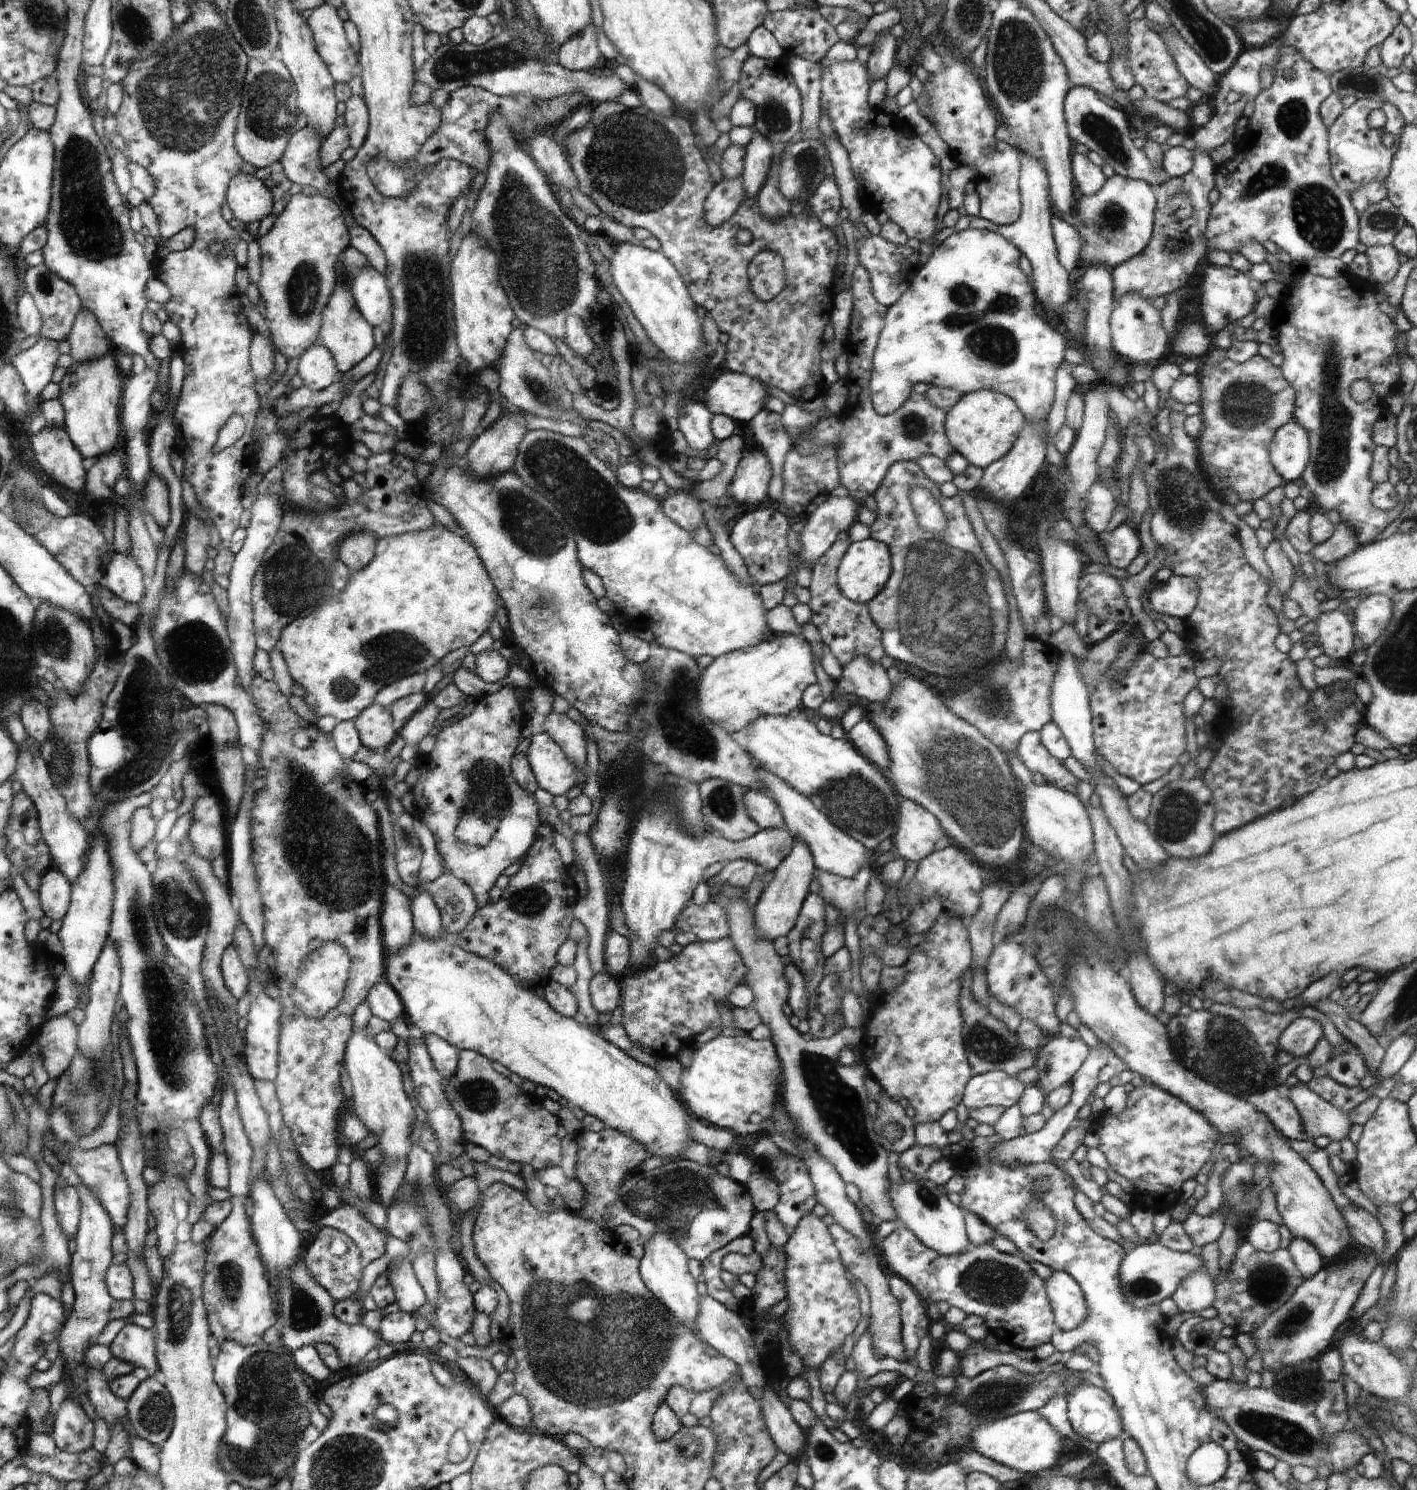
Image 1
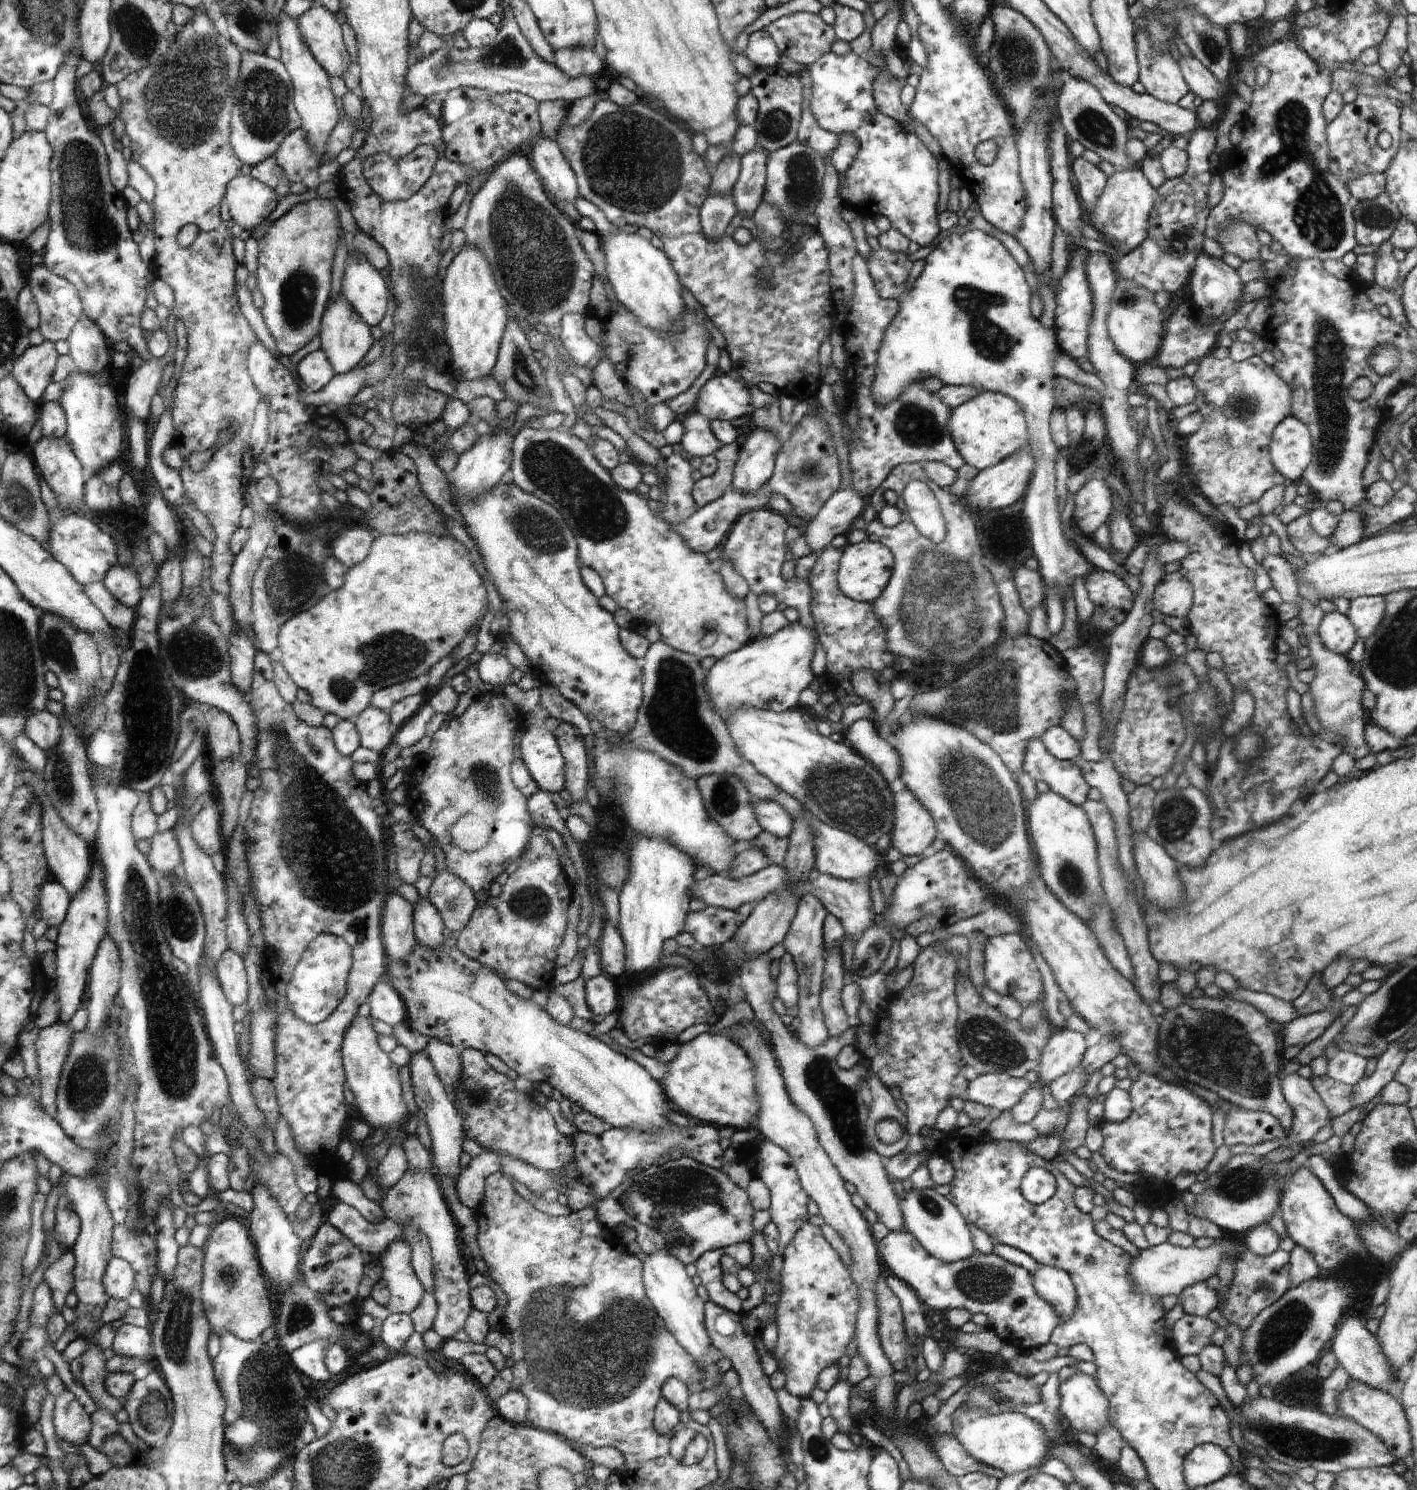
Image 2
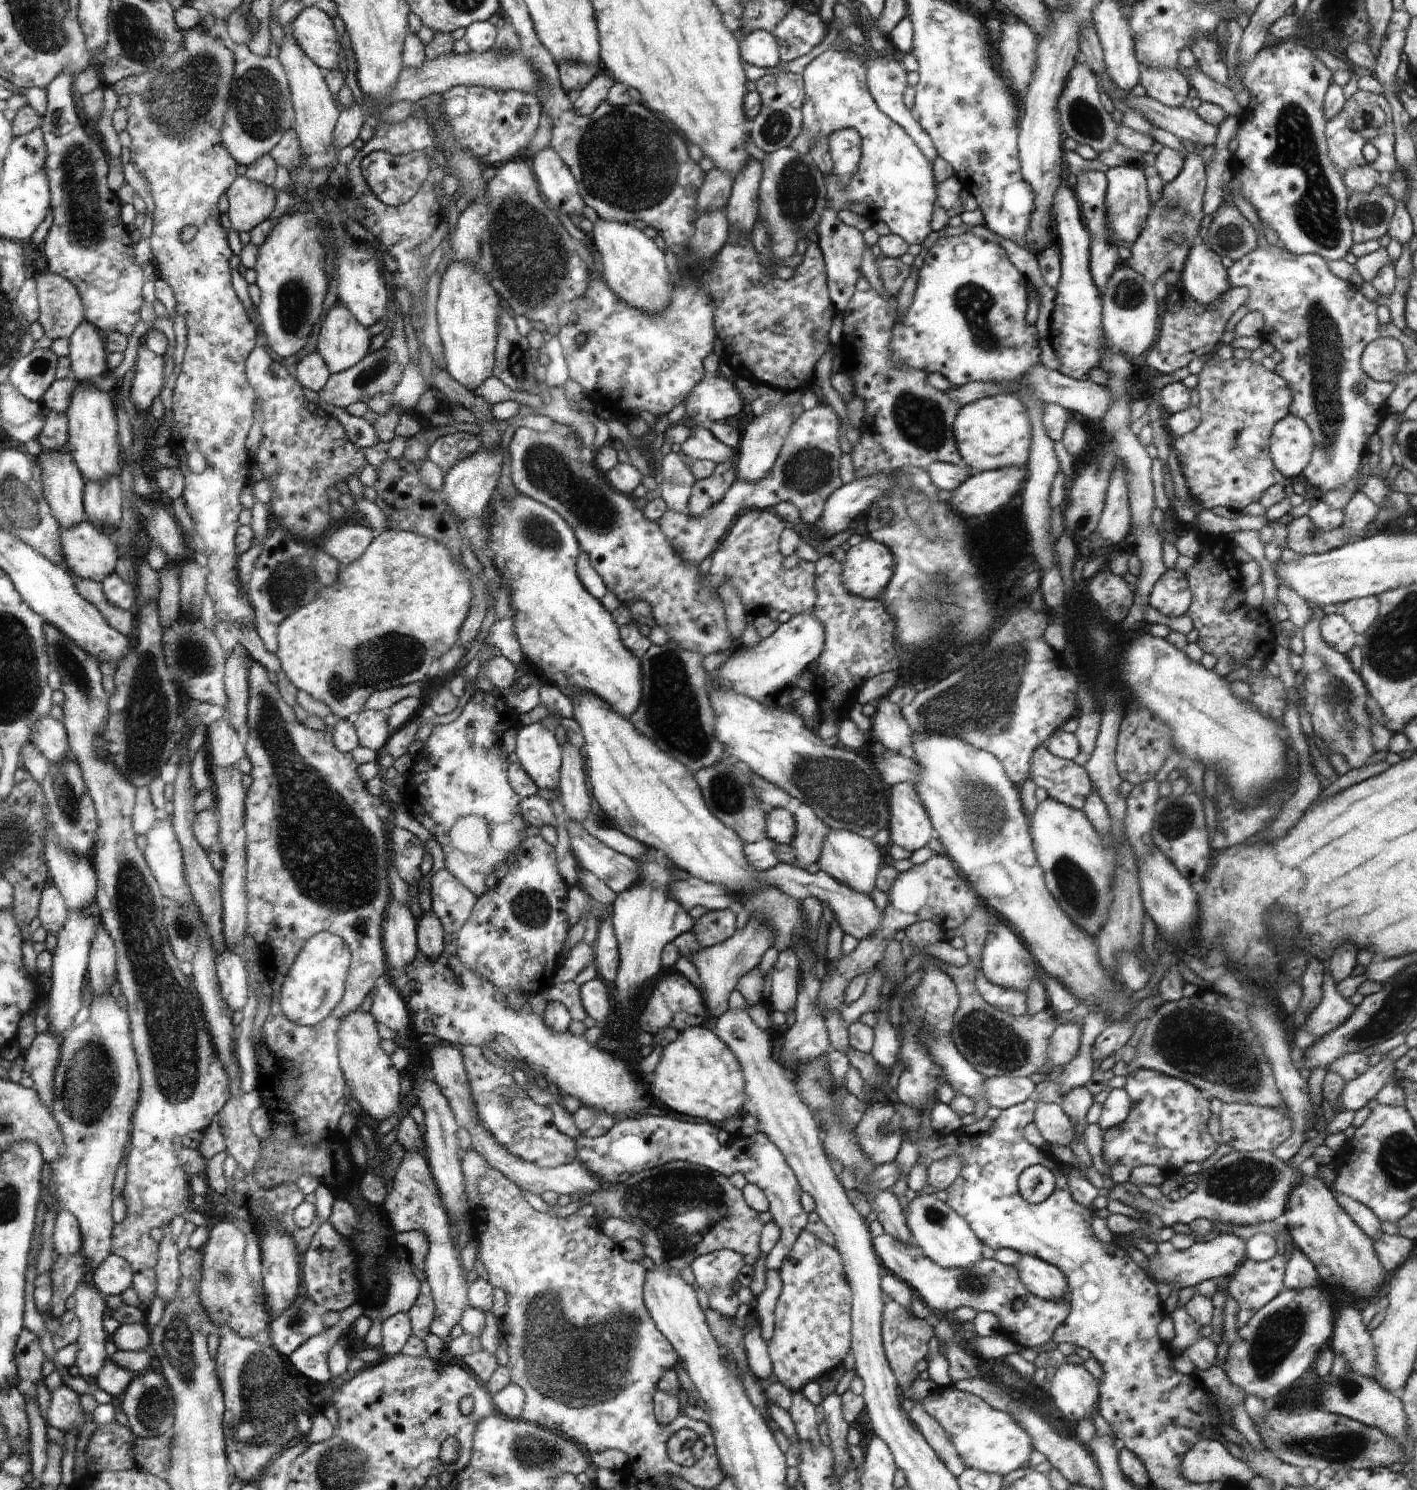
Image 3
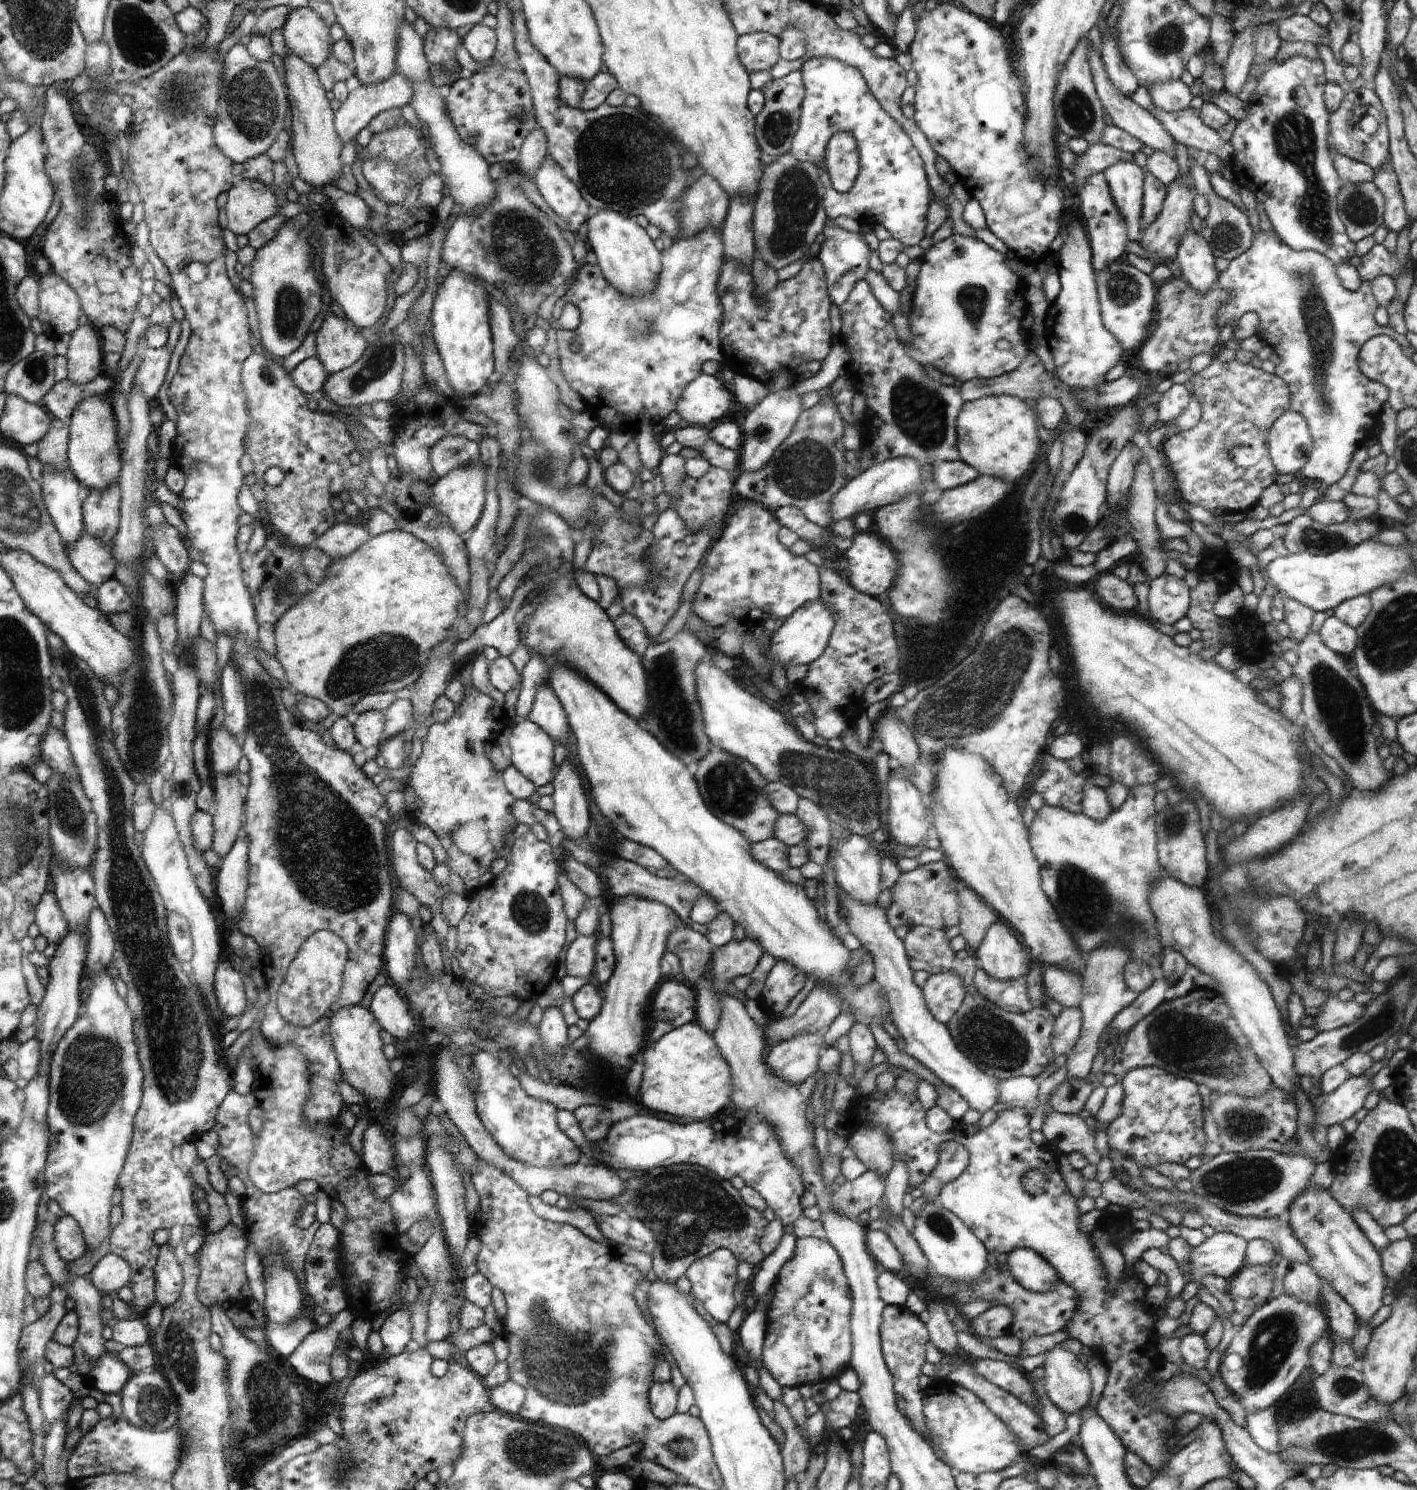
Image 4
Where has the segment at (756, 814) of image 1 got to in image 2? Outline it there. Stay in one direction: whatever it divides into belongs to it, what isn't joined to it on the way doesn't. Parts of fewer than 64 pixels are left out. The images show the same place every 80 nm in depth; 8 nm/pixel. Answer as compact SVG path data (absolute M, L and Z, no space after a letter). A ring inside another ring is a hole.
M756 801L756 813L763 832L775 837L788 837L791 833L793 820L780 801Z

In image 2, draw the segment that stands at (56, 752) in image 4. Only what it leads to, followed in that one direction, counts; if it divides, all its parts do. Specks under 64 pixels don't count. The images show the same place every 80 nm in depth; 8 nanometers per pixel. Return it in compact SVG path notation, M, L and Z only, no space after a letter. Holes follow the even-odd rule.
M38 709L29 714L23 731L36 746L46 752L58 744L61 737L61 722L48 709Z

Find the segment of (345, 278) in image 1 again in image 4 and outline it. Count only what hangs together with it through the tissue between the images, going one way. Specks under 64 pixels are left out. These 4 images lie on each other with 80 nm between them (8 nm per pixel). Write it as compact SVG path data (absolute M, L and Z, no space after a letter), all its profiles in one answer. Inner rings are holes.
M334 308L329 310L324 324L317 333L316 356L321 359L328 375L336 374L349 366L352 366L364 354L366 342L362 340L360 334L352 332L350 328L344 328L336 318L333 318Z

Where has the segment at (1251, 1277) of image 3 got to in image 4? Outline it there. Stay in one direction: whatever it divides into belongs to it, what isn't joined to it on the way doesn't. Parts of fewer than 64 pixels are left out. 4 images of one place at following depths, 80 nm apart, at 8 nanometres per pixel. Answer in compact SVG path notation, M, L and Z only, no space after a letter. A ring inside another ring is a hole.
M1270 1263L1263 1265L1245 1264L1228 1280L1228 1289L1234 1300L1234 1312L1228 1316L1235 1329L1263 1305L1274 1288L1274 1268Z

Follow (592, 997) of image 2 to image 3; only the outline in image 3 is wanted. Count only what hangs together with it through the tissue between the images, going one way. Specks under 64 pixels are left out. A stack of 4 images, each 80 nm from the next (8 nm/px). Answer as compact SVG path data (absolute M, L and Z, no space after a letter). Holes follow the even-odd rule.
M600 976L585 982L579 991L586 1014L596 1022L608 1019L613 1014L612 1002L608 1002L608 986L600 980Z

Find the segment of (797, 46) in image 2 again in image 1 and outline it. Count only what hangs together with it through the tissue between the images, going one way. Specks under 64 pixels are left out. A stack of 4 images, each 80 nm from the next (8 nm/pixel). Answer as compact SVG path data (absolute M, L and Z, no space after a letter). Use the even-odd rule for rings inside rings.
M812 7L768 13L763 20L763 25L772 32L774 38L780 43L784 56L799 56L813 63L821 63L829 48L839 41L835 27L821 17L818 9Z

